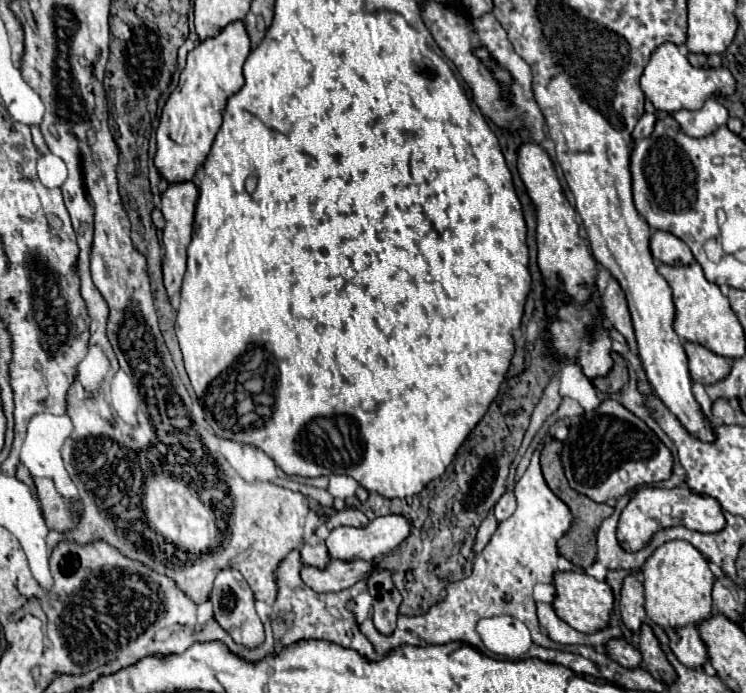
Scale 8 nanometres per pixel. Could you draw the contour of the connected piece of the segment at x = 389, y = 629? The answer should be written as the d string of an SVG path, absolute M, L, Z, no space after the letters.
M373 618L373 624L381 634L393 634L397 618Z

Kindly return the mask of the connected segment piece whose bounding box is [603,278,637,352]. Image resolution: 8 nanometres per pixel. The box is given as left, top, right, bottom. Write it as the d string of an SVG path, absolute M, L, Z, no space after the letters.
M609 278L607 288L603 292L603 312L605 312L605 318L625 336L629 350L637 352L627 300L625 300L625 294L623 294L623 290L615 278Z

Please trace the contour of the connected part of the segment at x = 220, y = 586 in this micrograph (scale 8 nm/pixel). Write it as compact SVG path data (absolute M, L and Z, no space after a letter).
M225 568L217 574L215 586L211 592L211 602L213 602L213 610L215 610L215 620L233 638L233 642L243 644L245 648L257 648L263 644L265 632L263 632L263 624L255 612L253 590L249 588L247 580L237 570Z

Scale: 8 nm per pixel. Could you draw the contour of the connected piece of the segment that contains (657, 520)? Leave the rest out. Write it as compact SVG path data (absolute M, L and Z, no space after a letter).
M685 484L677 486L673 490L639 488L635 498L621 512L619 526L617 526L617 540L623 550L625 550L625 546L629 546L631 548L629 552L637 552L653 540L653 534L657 530L671 528L671 526L685 526L685 528L697 530L697 532L721 532L725 528L725 518L723 518L723 510L717 500L695 494Z

